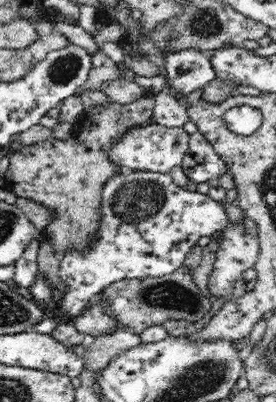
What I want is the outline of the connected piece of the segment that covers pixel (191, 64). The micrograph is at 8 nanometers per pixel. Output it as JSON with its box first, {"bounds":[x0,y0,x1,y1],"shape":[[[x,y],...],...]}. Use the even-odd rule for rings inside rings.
{"bounds":[165,49,216,94],"shape":[[[185,49],[184,52],[165,56],[165,70],[169,77],[170,94],[191,94],[205,88],[216,79],[210,54],[199,49]]]}

